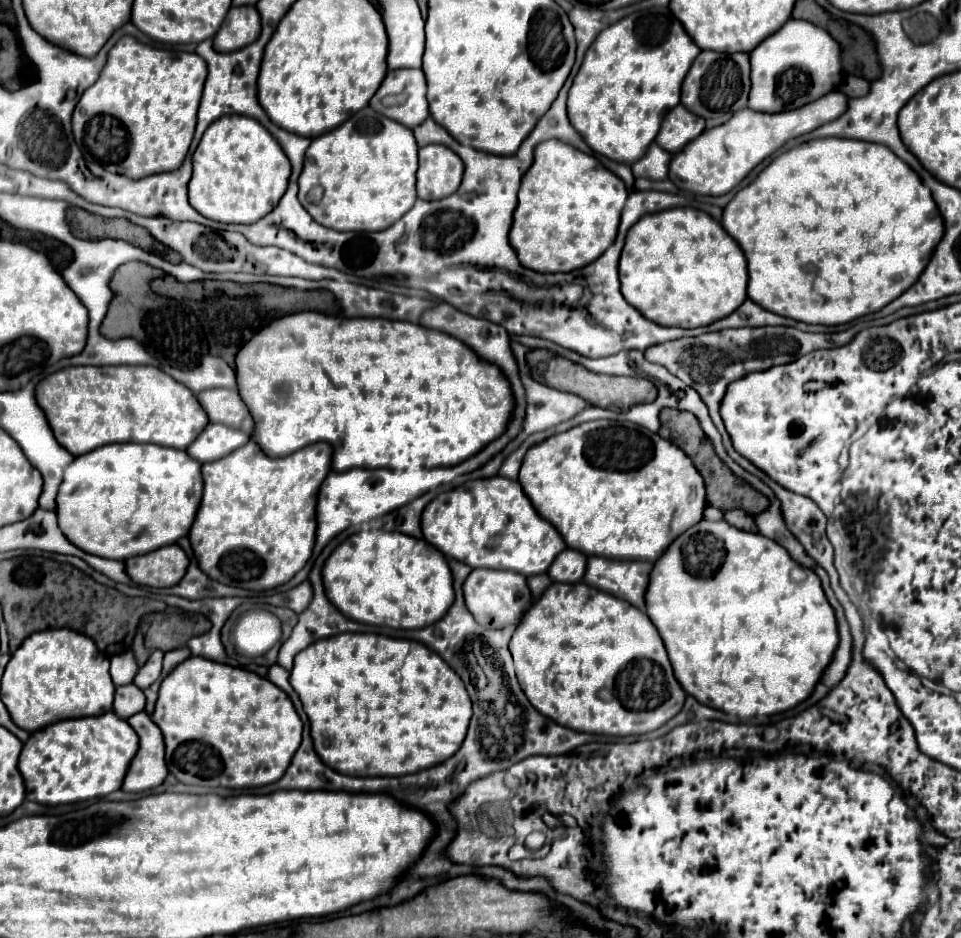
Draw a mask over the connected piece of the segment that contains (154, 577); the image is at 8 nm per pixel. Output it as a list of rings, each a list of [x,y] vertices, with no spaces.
[[[170,544],[144,556],[128,558],[124,564],[132,582],[140,586],[166,588],[182,580],[188,568],[188,556],[178,544]]]

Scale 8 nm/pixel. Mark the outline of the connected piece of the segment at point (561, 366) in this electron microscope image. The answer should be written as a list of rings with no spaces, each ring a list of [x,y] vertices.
[[[530,350],[526,354],[526,364],[530,366],[530,374],[534,380],[548,384],[556,390],[562,392],[570,392],[576,394],[580,398],[584,398],[588,404],[598,406],[598,408],[608,408],[614,412],[622,412],[628,410],[632,404],[640,404],[640,402],[652,402],[656,398],[656,388],[652,386],[650,380],[644,378],[626,378],[626,376],[606,376],[606,374],[594,374],[590,370],[586,370],[580,364],[568,362],[566,358],[560,358],[548,350]]]

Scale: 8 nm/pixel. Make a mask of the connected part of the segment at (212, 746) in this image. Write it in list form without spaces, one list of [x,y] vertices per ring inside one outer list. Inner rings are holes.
[[[190,656],[162,680],[152,720],[164,734],[168,770],[182,784],[208,788],[242,790],[276,782],[290,766],[302,740],[302,720],[284,690],[250,670],[204,660],[200,656]]]

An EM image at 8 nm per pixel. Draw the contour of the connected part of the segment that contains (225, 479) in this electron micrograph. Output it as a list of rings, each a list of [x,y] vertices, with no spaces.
[[[248,442],[216,462],[202,464],[202,502],[188,532],[200,570],[216,582],[254,592],[286,584],[312,556],[316,538],[316,496],[330,472],[330,462],[332,446],[326,442],[310,444],[286,458],[268,458],[256,442]]]

